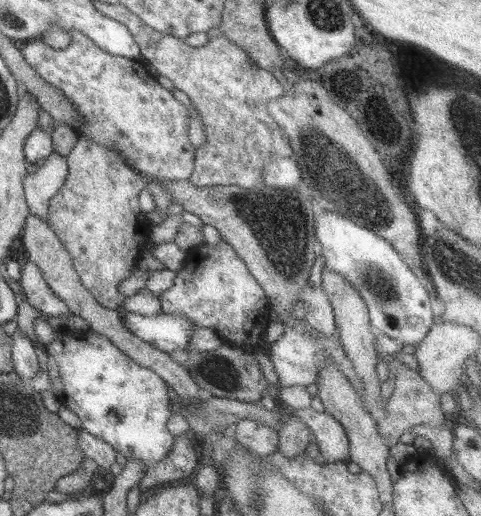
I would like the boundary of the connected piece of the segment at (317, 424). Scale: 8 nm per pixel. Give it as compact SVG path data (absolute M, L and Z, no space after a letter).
M293 408L289 410L304 421L304 425L315 435L316 444L324 463L343 462L349 454L350 442L341 423L327 412L317 412L309 408Z

